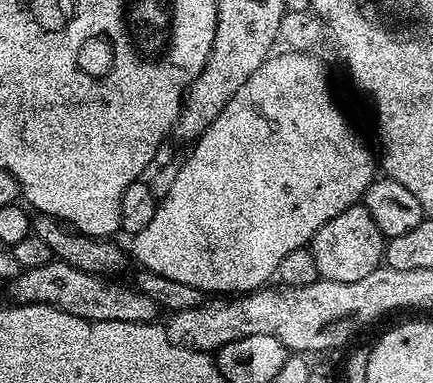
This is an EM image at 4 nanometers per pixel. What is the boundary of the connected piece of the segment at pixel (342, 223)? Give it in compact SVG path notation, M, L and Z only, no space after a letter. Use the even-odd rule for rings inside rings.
M362 204L344 208L340 216L332 216L332 220L328 220L328 224L319 228L310 239L308 248L312 252L312 260L316 262L319 279L327 282L364 280L368 272L377 270L384 262L382 233Z

